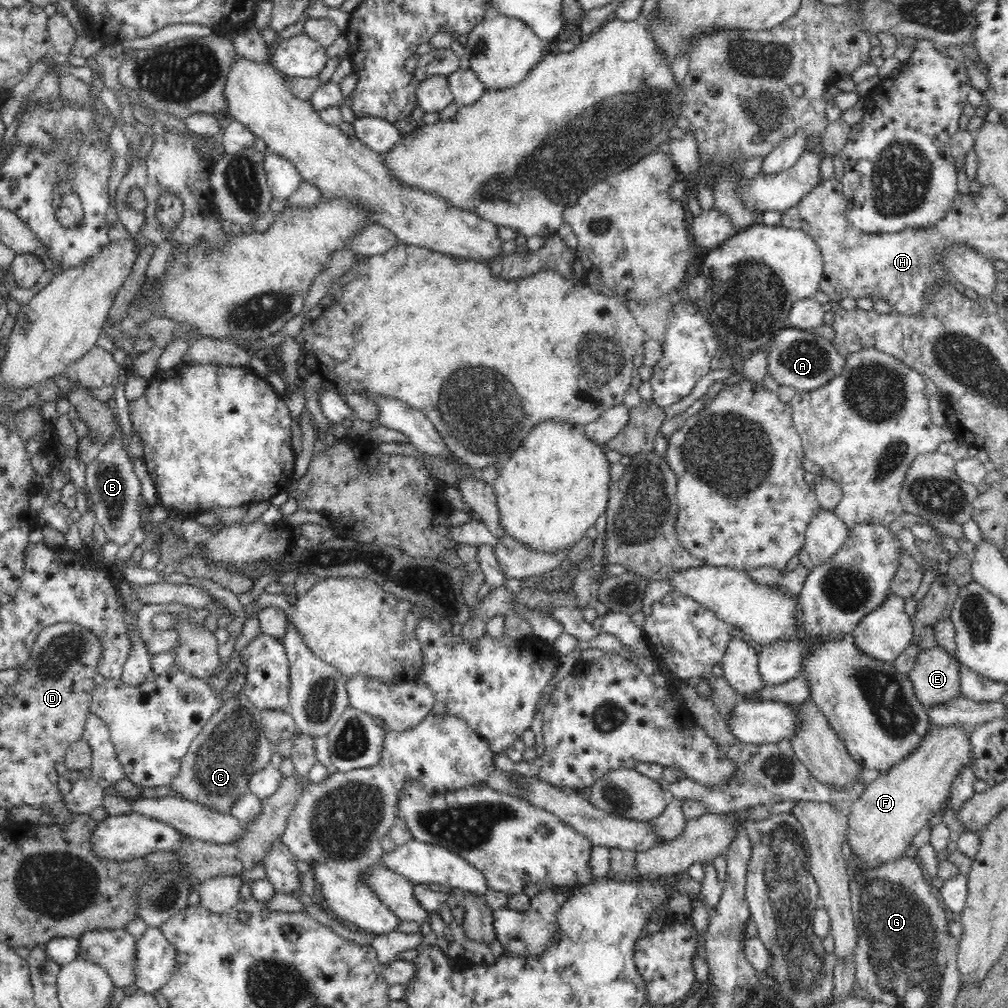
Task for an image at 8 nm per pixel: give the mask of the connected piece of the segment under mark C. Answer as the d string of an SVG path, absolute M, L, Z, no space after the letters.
M245 693L226 699L221 707L210 717L207 725L200 731L200 734L191 742L190 748L182 758L180 771L173 779L170 787L178 793L177 797L191 802L200 802L202 806L212 808L218 812L228 814L234 802L251 793L249 788L252 774L258 770L270 766L272 758L271 740L263 733L261 723L261 710L258 710Z

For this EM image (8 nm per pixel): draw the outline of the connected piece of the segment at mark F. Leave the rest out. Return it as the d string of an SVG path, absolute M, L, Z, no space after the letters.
M931 725L930 728L930 734L924 738L920 749L915 748L888 772L881 773L878 779L864 790L862 796L847 811L849 828L846 842L848 842L854 856L858 857L866 866L875 867L880 863L893 861L902 856L918 832L928 825L932 815L939 814L945 809L954 781L960 775L963 767L975 763L970 742L971 736L968 735L968 731L964 727L950 725L943 728L940 725Z

